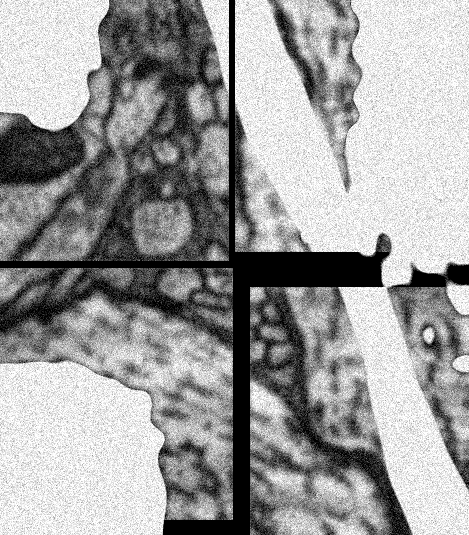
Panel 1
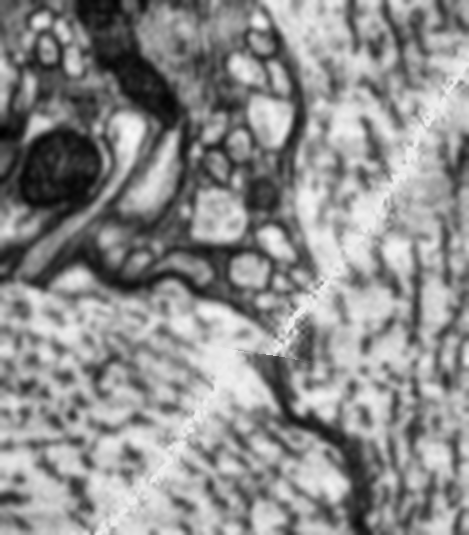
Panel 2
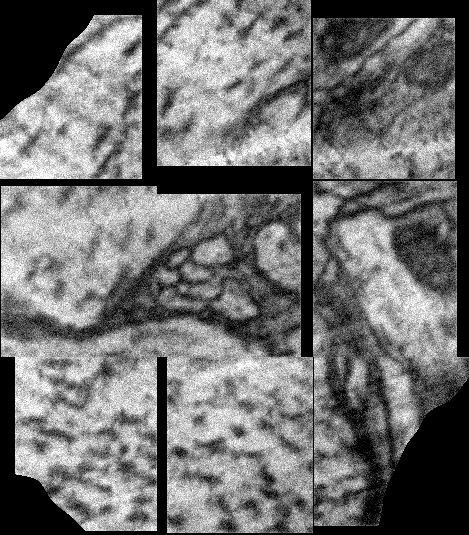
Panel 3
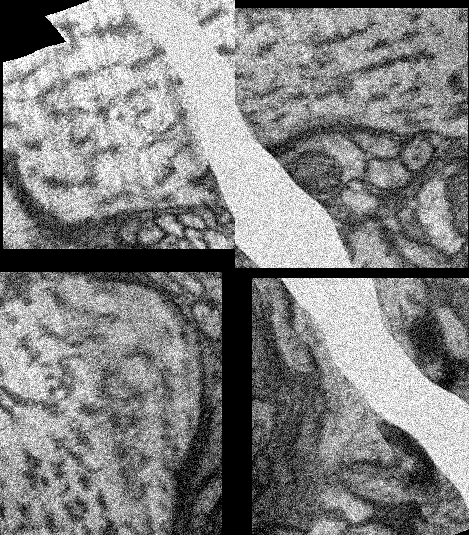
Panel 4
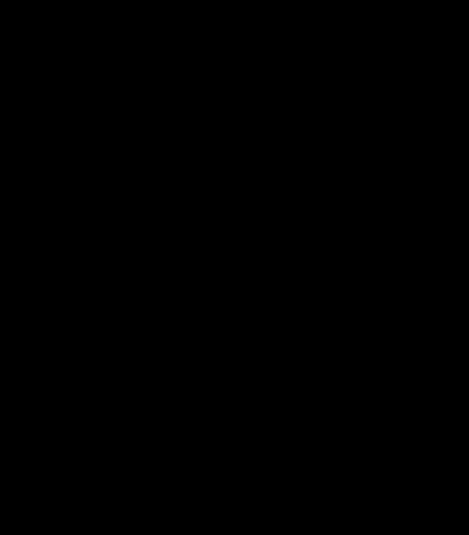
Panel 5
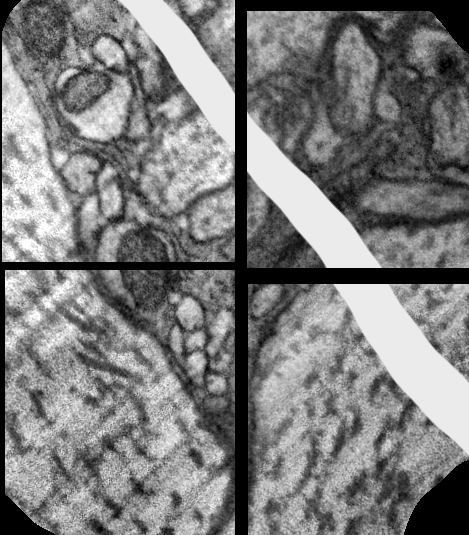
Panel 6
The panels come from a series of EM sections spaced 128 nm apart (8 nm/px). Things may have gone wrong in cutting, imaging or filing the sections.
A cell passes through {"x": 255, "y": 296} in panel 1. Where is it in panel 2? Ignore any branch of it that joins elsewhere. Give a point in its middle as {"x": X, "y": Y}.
{"x": 271, "y": 238}

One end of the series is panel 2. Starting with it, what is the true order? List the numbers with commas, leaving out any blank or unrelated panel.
2, 1, 3, 4, 6

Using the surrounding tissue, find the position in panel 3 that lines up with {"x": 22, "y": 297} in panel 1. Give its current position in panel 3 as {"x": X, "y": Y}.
{"x": 381, "y": 398}

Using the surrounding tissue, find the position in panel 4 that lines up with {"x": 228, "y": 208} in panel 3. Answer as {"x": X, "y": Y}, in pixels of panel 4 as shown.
{"x": 297, "y": 175}

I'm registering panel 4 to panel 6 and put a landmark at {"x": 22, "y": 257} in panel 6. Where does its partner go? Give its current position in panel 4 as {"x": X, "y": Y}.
{"x": 346, "y": 63}

